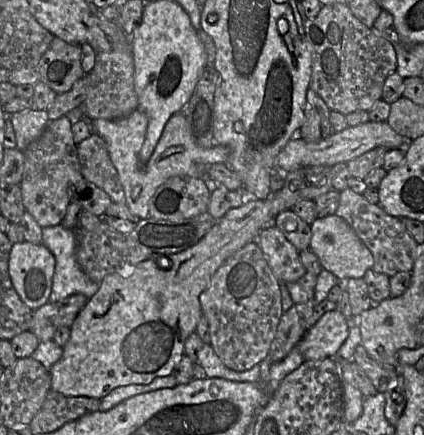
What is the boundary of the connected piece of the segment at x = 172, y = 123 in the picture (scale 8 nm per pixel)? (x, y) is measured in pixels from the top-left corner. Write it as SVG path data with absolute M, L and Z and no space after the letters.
M137 108L128 116L116 120L101 118L90 120L90 126L92 128L92 132L97 133L105 140L110 159L117 169L119 179L124 188L126 205L130 209L131 213L137 216L139 219L150 218L149 201L156 192L157 188L165 183L169 178L174 176L206 178L208 177L205 175L205 167L207 165L226 162L229 164L230 150L228 147L214 145L209 148L203 148L197 145L193 138L190 125L182 112L175 113L168 119L149 161L144 166L140 164L139 158L145 139L148 119L144 112L142 112L140 109Z

